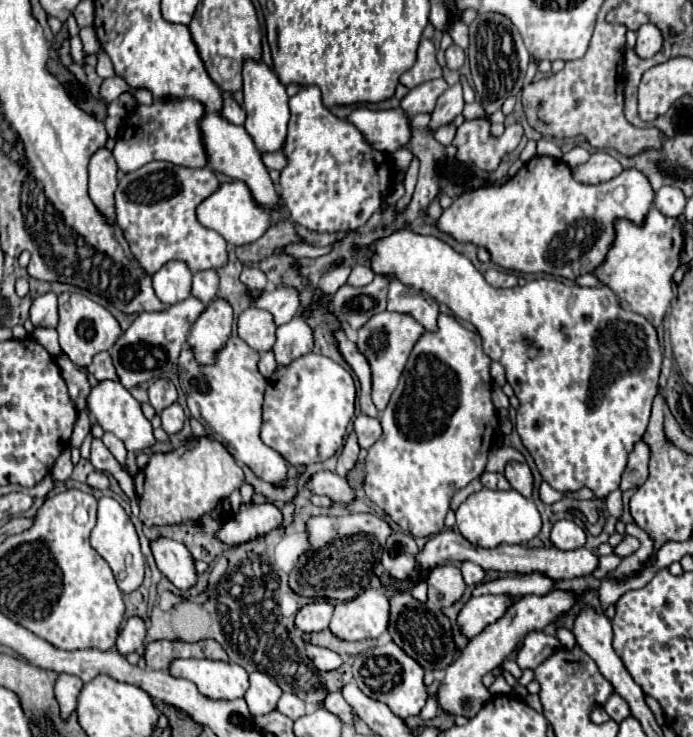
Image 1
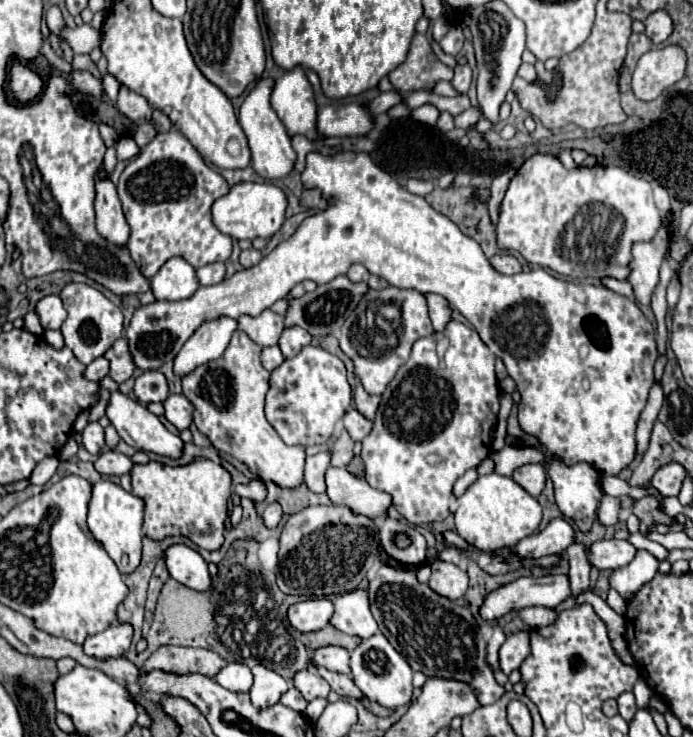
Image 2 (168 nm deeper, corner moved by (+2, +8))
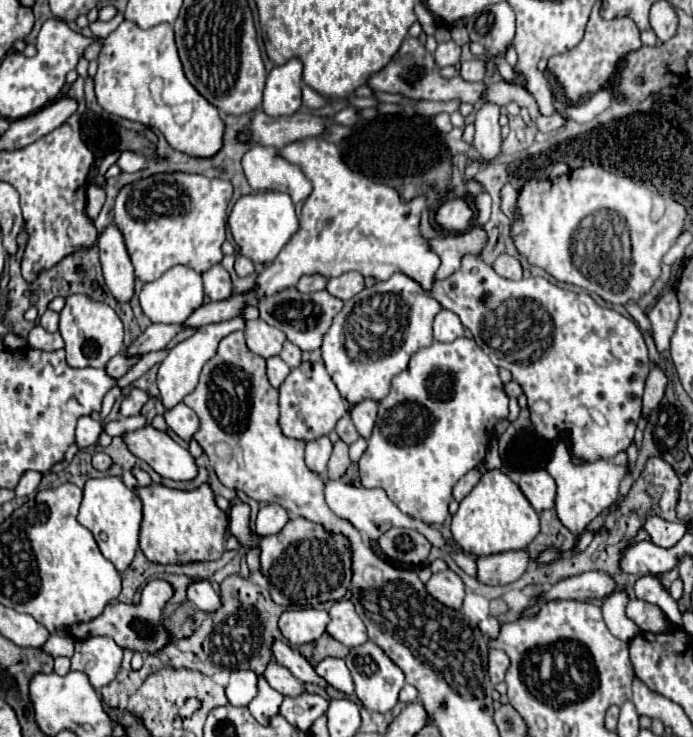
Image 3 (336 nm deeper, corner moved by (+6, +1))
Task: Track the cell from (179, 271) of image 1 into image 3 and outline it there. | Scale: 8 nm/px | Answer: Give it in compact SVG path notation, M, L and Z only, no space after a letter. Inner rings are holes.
M170 267L162 277L158 277L152 283L144 283L144 289L140 293L140 305L142 311L152 319L152 323L184 323L192 311L196 311L204 301L204 287L202 287L202 275L196 273L190 267Z

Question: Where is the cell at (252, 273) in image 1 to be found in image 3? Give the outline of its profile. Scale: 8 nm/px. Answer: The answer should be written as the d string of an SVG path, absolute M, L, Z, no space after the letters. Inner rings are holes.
M238 255L238 257L236 257L236 263L234 263L234 271L236 271L238 277L246 277L246 275L254 273L254 263L252 263L248 257Z

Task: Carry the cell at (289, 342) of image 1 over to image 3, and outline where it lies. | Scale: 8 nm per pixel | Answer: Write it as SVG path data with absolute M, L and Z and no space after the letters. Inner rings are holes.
M286 341L284 343L284 349L282 349L282 353L280 353L280 357L294 369L294 367L298 367L300 365L300 359L302 359L302 351L296 347L296 345L292 345L290 341Z

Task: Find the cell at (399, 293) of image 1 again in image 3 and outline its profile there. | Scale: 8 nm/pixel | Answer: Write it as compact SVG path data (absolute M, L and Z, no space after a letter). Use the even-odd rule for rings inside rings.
M442 309L434 319L434 339L436 341L454 341L464 335L464 327L456 313Z

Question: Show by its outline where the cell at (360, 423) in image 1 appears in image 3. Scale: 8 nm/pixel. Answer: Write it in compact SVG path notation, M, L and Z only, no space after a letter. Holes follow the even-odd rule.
M344 415L338 423L336 423L336 433L338 433L338 437L344 441L344 443L352 443L352 441L356 441L360 435L358 435L358 431L356 431L356 427L354 427L354 423L352 423L352 419L350 419L350 415Z

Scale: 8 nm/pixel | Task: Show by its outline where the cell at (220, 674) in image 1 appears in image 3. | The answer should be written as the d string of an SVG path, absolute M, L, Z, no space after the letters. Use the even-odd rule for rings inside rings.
M234 671L226 687L230 705L246 707L256 697L256 683L258 683L258 675L254 671Z

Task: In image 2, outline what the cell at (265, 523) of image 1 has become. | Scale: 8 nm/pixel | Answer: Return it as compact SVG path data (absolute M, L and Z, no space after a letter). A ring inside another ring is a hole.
M268 504L268 508L262 512L262 518L264 518L264 524L268 528L276 528L280 518L282 518L282 508L280 504Z

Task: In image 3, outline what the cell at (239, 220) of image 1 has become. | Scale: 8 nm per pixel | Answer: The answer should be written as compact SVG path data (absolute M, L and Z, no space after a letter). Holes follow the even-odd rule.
M274 191L240 197L228 217L228 225L234 235L234 241L240 247L240 253L248 257L252 263L262 263L262 265L270 265L274 257L280 253L280 249L300 229L296 207L290 195L282 195Z

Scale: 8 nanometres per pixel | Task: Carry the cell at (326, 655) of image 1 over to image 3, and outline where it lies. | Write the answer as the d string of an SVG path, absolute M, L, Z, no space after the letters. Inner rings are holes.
M328 657L322 663L316 665L316 671L322 679L326 679L328 685L332 685L334 689L352 695L354 693L354 683L352 683L352 675L344 663L344 659L336 659L336 657Z

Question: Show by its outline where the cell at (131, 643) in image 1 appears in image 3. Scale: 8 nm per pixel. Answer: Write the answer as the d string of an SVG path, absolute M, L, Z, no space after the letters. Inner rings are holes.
M90 637L76 643L72 669L88 675L94 689L114 681L122 663L122 649L110 637Z

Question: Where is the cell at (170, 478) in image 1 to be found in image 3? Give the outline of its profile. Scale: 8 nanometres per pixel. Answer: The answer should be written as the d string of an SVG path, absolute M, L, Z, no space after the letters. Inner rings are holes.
M164 485L134 489L144 505L140 527L140 549L146 559L164 565L186 565L192 561L216 561L224 553L224 535L228 517L214 503L214 493L208 485L196 491L174 491Z

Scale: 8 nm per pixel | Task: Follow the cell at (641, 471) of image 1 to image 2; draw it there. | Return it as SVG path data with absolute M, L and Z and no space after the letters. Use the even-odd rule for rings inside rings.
M654 384L652 390L650 390L648 404L642 410L638 426L636 426L636 454L646 452L646 444L650 442L650 432L652 432L652 426L658 418L660 406L662 406L662 388L660 388L660 384Z

